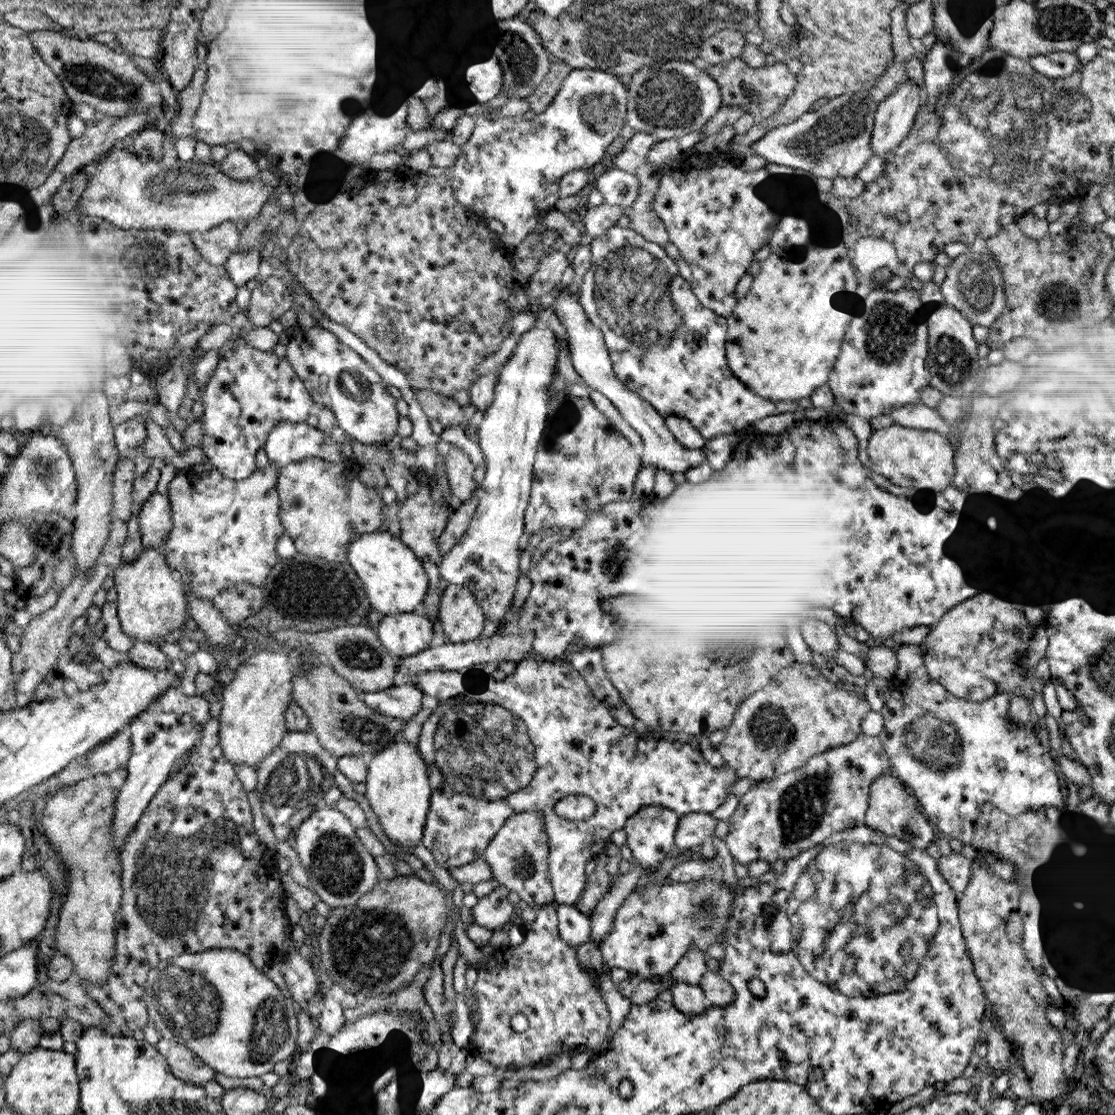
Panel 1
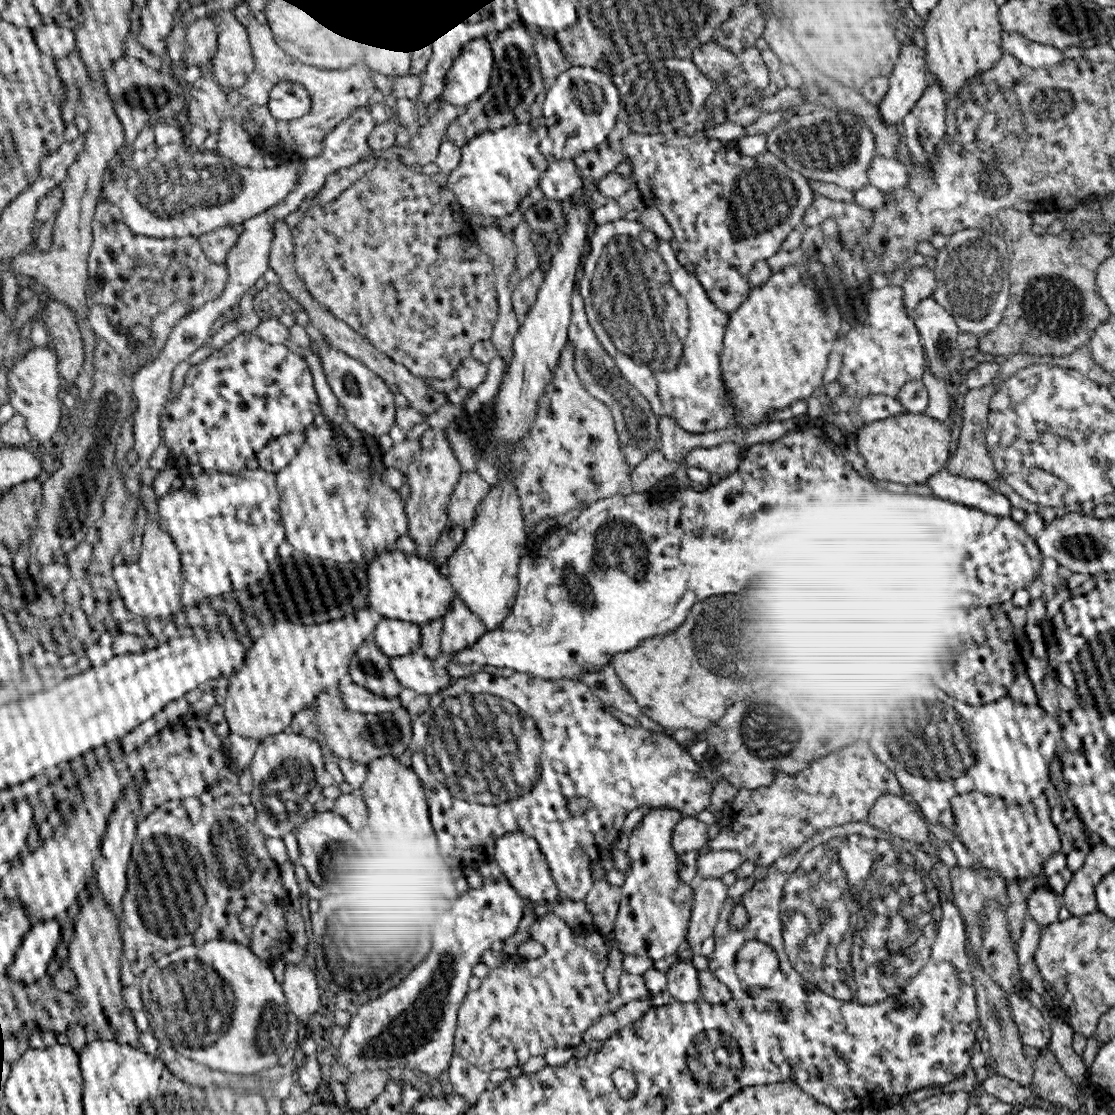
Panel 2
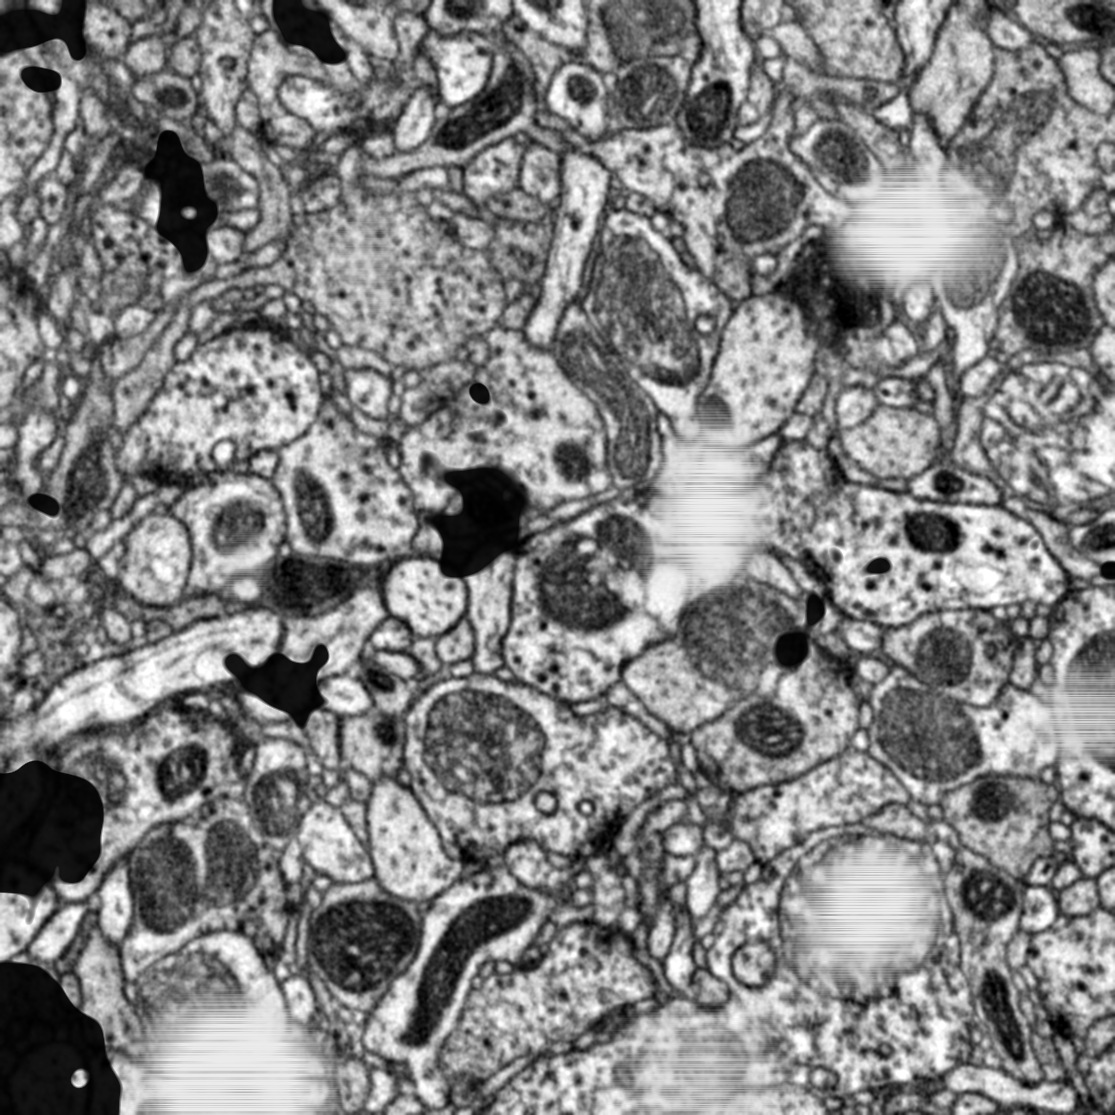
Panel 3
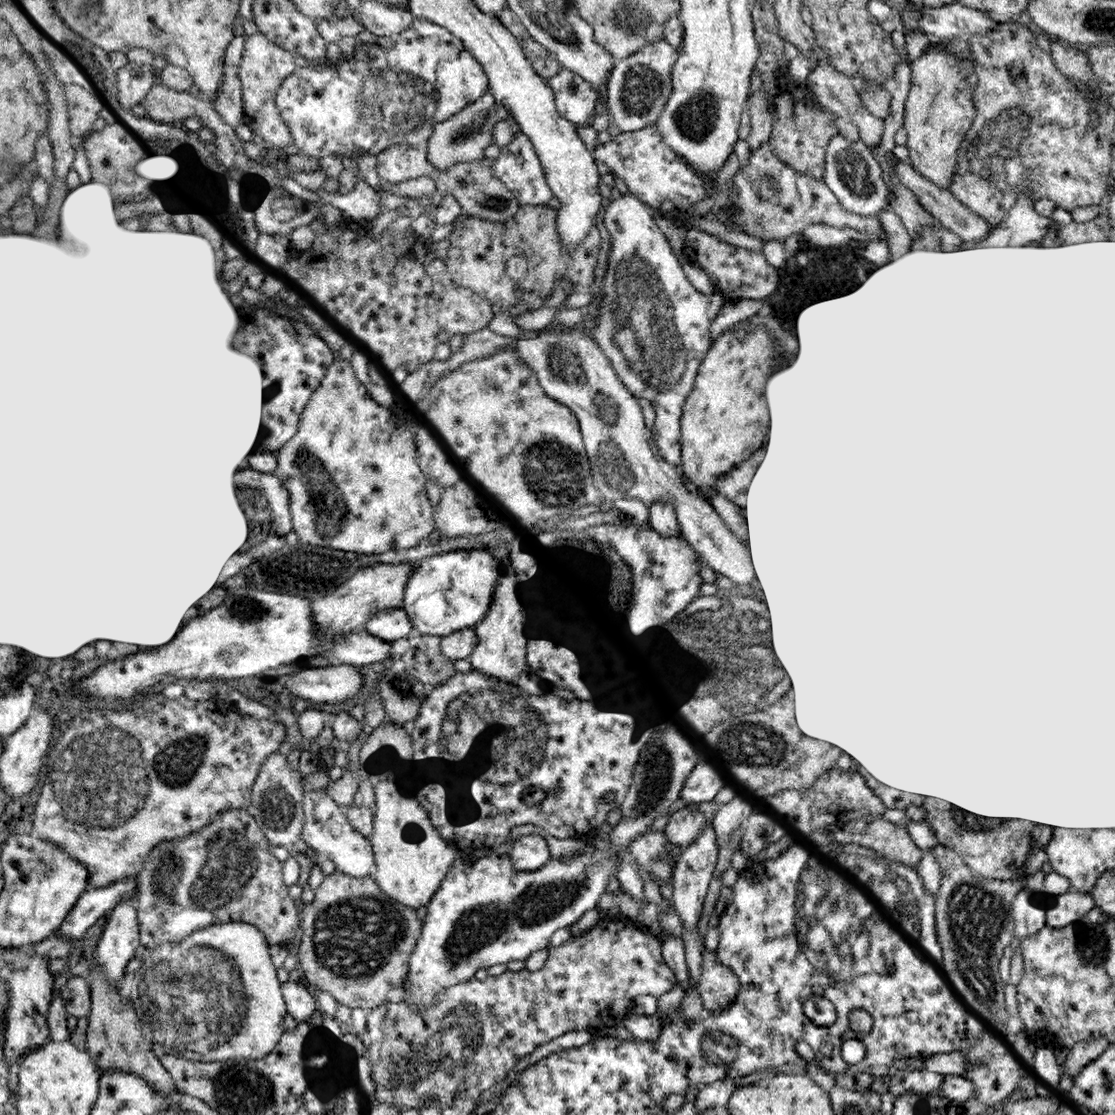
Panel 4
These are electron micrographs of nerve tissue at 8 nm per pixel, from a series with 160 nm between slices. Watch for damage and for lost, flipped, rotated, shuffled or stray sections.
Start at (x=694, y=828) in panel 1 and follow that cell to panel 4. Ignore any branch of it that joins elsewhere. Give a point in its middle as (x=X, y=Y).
(x=684, y=827)

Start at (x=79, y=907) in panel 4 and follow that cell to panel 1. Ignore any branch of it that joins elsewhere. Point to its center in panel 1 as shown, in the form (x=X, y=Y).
(x=15, y=974)

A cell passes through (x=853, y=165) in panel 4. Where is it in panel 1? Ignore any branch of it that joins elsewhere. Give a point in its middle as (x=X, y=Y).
(x=835, y=142)

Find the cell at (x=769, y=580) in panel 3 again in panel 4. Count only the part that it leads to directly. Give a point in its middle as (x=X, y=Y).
(x=625, y=463)

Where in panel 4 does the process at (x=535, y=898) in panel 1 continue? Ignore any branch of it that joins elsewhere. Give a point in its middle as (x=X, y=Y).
(x=530, y=853)

